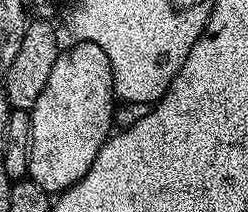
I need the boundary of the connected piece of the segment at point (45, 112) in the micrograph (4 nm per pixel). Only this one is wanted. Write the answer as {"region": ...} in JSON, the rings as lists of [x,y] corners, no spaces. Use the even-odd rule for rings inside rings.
{"region":[[[77,42],[70,50],[62,49],[43,93],[35,100],[31,117],[28,177],[49,195],[62,194],[87,176],[87,168],[91,168],[115,126],[115,95],[107,52],[90,42]]]}

